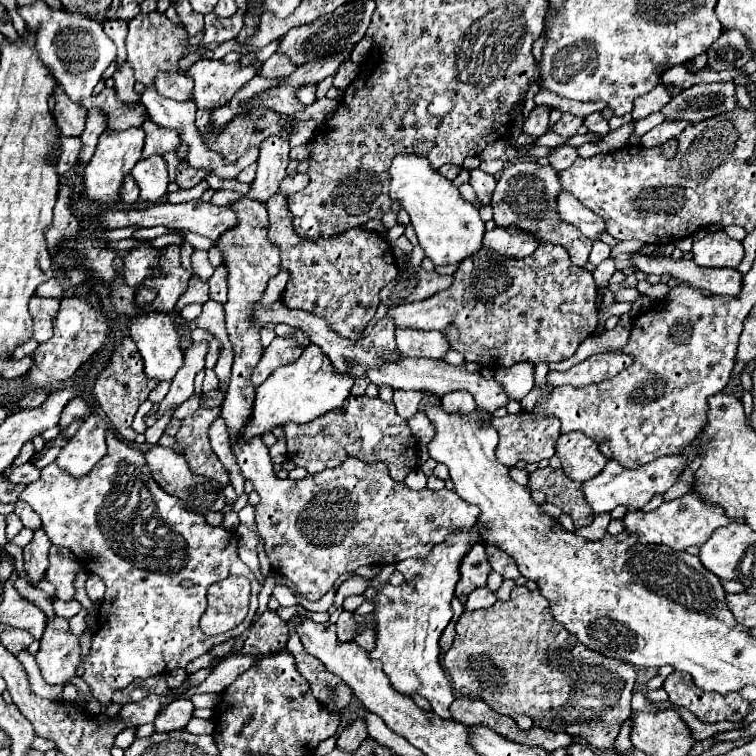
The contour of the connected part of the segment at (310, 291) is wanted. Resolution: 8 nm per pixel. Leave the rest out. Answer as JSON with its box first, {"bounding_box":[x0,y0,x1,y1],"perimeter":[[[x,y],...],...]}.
{"bounding_box":[267,193,399,339],"perimeter":[[[275,193],[267,201],[269,241],[279,247],[281,271],[289,271],[289,281],[281,301],[289,309],[303,309],[325,319],[335,333],[347,339],[361,339],[363,327],[379,307],[379,289],[399,273],[391,245],[383,235],[363,227],[349,229],[337,237],[305,241],[303,237],[297,237],[293,215],[285,201],[287,195],[283,193]]]}

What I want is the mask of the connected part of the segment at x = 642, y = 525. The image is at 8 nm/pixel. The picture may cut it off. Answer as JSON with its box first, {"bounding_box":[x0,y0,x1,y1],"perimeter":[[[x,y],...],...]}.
{"bounding_box":[623,491,733,549],"perimeter":[[[689,491],[679,499],[663,503],[655,511],[649,513],[629,511],[623,517],[623,521],[627,533],[637,533],[641,543],[657,543],[657,545],[669,545],[671,549],[687,549],[691,545],[703,545],[715,529],[729,525],[733,519],[727,517],[725,509],[721,509],[719,505],[707,505],[699,493]]]}

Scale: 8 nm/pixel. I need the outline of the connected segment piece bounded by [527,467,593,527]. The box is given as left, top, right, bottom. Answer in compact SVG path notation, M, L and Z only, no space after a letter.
M535 469L529 473L527 489L539 489L547 495L547 503L559 505L563 513L567 513L575 527L587 527L593 523L593 511L589 509L589 503L585 501L585 495L581 493L581 483L571 481L563 469Z

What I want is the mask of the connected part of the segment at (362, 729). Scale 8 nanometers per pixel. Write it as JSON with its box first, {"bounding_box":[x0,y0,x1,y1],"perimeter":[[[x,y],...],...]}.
{"bounding_box":[337,719,369,751],"perimeter":[[[355,719],[355,721],[351,721],[351,723],[341,731],[341,735],[339,735],[339,739],[337,739],[337,747],[347,749],[347,751],[355,751],[367,735],[369,735],[369,733],[367,733],[365,721],[363,721],[363,719]]]}

